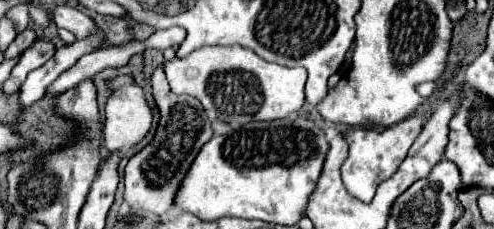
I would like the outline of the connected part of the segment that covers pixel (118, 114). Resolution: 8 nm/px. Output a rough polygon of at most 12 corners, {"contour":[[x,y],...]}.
{"contour":[[141,86],[115,90],[105,106],[105,148],[139,144],[153,110]]}

